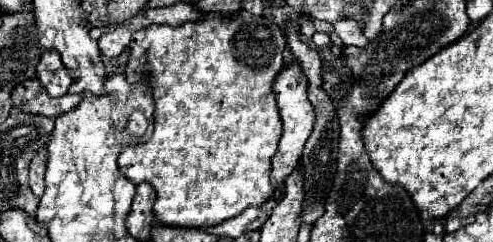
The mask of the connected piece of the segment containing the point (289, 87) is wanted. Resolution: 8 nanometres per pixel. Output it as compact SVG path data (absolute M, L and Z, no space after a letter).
M294 61L294 63L282 67L282 71L278 73L278 77L274 81L274 97L276 97L278 113L280 113L280 119L282 119L282 125L284 125L284 133L282 133L280 143L278 143L278 153L272 159L272 167L276 171L274 183L278 183L278 181L284 181L294 171L294 167L298 165L304 143L310 137L312 127L314 127L314 109L312 109L312 103L308 101L308 77L304 77L300 63Z

